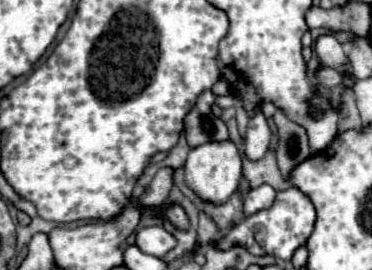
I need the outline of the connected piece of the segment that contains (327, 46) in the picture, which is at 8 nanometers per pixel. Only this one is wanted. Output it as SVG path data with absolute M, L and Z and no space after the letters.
M324 33L316 39L316 53L320 57L320 61L328 67L334 67L338 71L348 69L348 57L346 57L346 49L344 45L338 43L338 39L334 37L334 33Z

